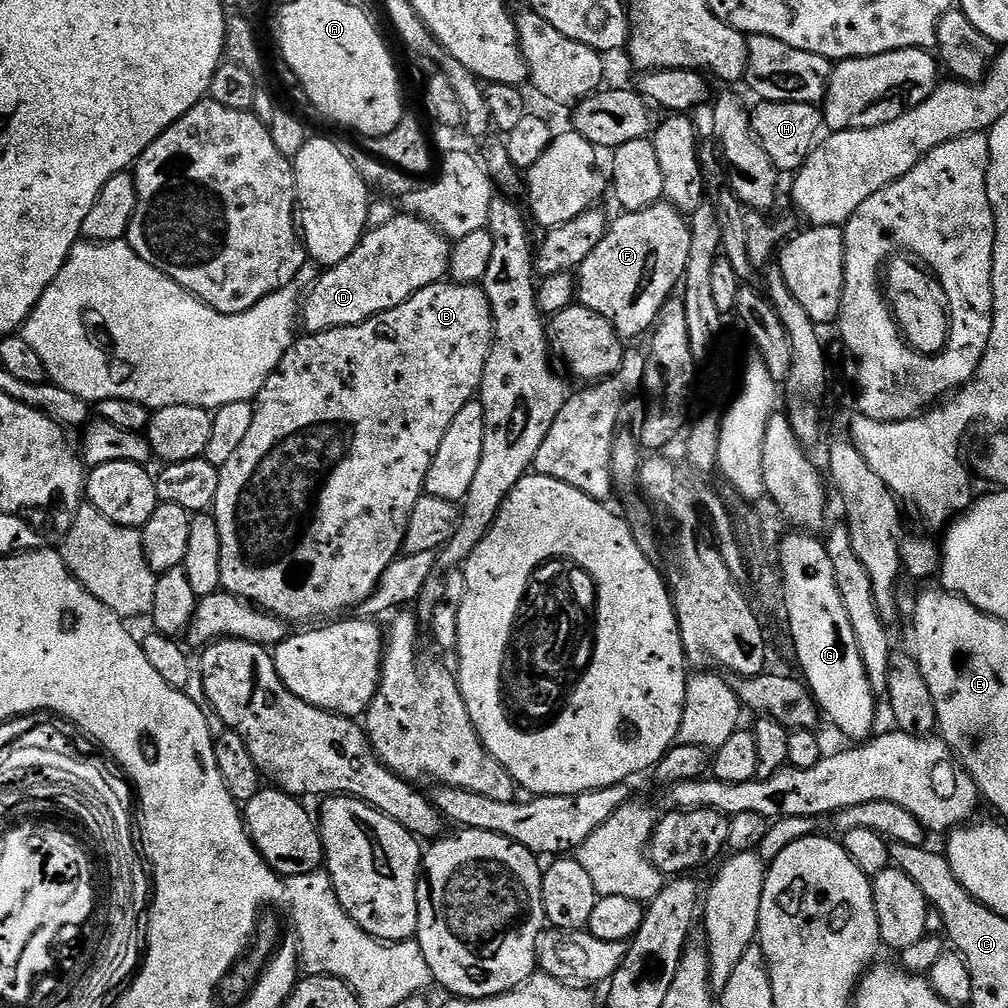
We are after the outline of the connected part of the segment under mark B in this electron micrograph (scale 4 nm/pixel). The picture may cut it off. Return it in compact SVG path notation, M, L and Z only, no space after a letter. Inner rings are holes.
M455 282L426 286L418 290L418 294L402 302L402 306L394 306L394 310L386 310L361 324L331 328L293 339L292 345L280 359L280 364L268 375L262 390L254 397L254 422L246 433L242 446L238 446L236 453L230 457L230 462L219 468L220 481L214 515L222 546L221 589L255 604L262 612L280 616L289 622L324 622L329 618L351 613L348 612L351 608L359 609L378 586L390 562L401 555L412 511L418 498L425 495L424 483L430 462L434 462L434 454L438 454L438 446L442 446L442 438L446 438L450 422L458 418L458 410L477 399L491 345L492 311L483 287Z

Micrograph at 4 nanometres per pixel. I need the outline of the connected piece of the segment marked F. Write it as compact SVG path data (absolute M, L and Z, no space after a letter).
M661 202L646 210L624 212L609 223L602 242L579 266L579 303L606 318L621 337L640 336L657 323L669 303L668 295L684 279L689 258L690 224L673 204Z

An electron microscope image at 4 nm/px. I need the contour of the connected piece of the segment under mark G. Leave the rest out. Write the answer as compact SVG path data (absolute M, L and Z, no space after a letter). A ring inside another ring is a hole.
M803 530L789 533L779 541L778 571L796 660L804 671L802 679L826 720L842 735L849 736L852 739L849 741L863 742L874 732L878 696L866 678L866 668L858 654L858 642L854 639L850 618L846 618L846 606L842 606L842 596L834 582L834 566L826 554L823 539Z

